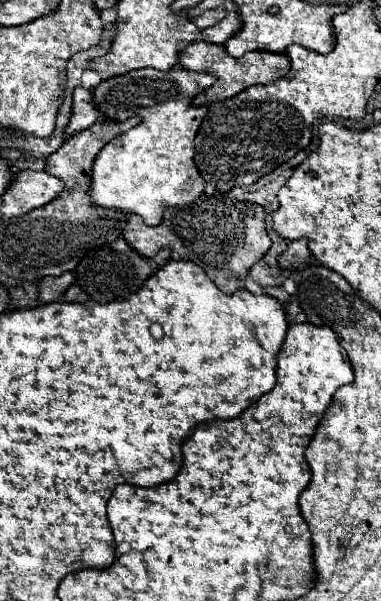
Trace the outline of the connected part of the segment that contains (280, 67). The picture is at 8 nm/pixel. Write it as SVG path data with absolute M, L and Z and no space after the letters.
M197 41L187 45L181 55L179 55L179 65L185 69L193 69L193 71L205 71L205 73L213 73L217 75L217 83L213 83L205 93L197 95L193 99L193 105L207 105L213 101L223 101L229 99L237 93L241 93L243 89L257 85L257 83L271 83L279 77L285 77L291 63L289 57L285 53L269 53L269 51L261 51L261 53L245 53L243 57L235 59L231 55L227 55L223 45L215 45L215 43L205 43L205 41Z

